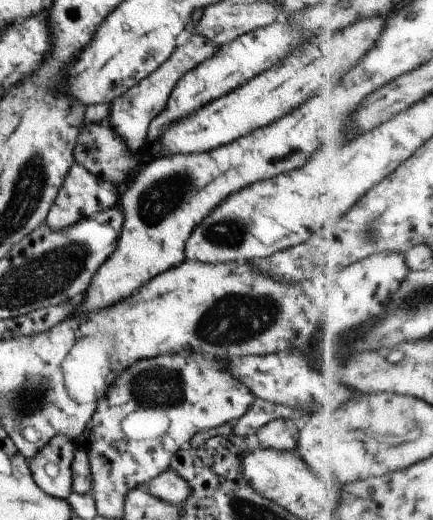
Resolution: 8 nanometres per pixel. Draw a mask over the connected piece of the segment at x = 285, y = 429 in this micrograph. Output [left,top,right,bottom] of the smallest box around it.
[252,419,299,450]

